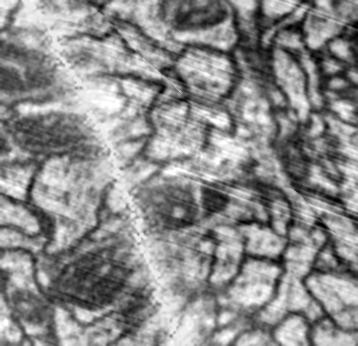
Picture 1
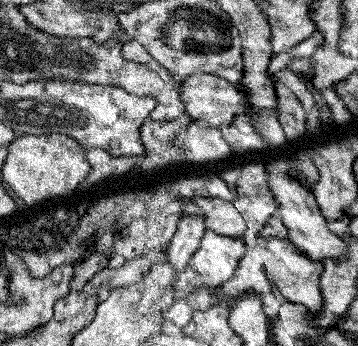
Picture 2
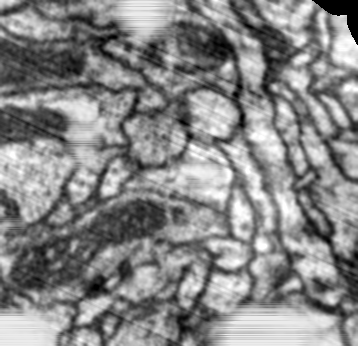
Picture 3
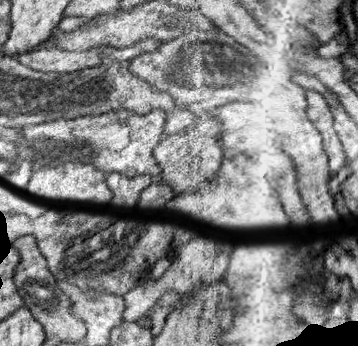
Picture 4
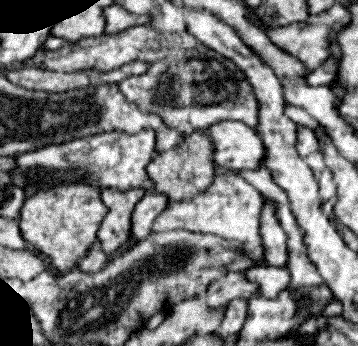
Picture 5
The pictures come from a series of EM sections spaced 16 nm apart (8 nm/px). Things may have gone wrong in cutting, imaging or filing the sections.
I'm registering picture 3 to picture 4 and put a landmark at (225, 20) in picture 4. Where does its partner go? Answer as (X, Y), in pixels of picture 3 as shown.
(203, 2)

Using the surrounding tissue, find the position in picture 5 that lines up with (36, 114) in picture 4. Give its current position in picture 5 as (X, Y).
(27, 139)

